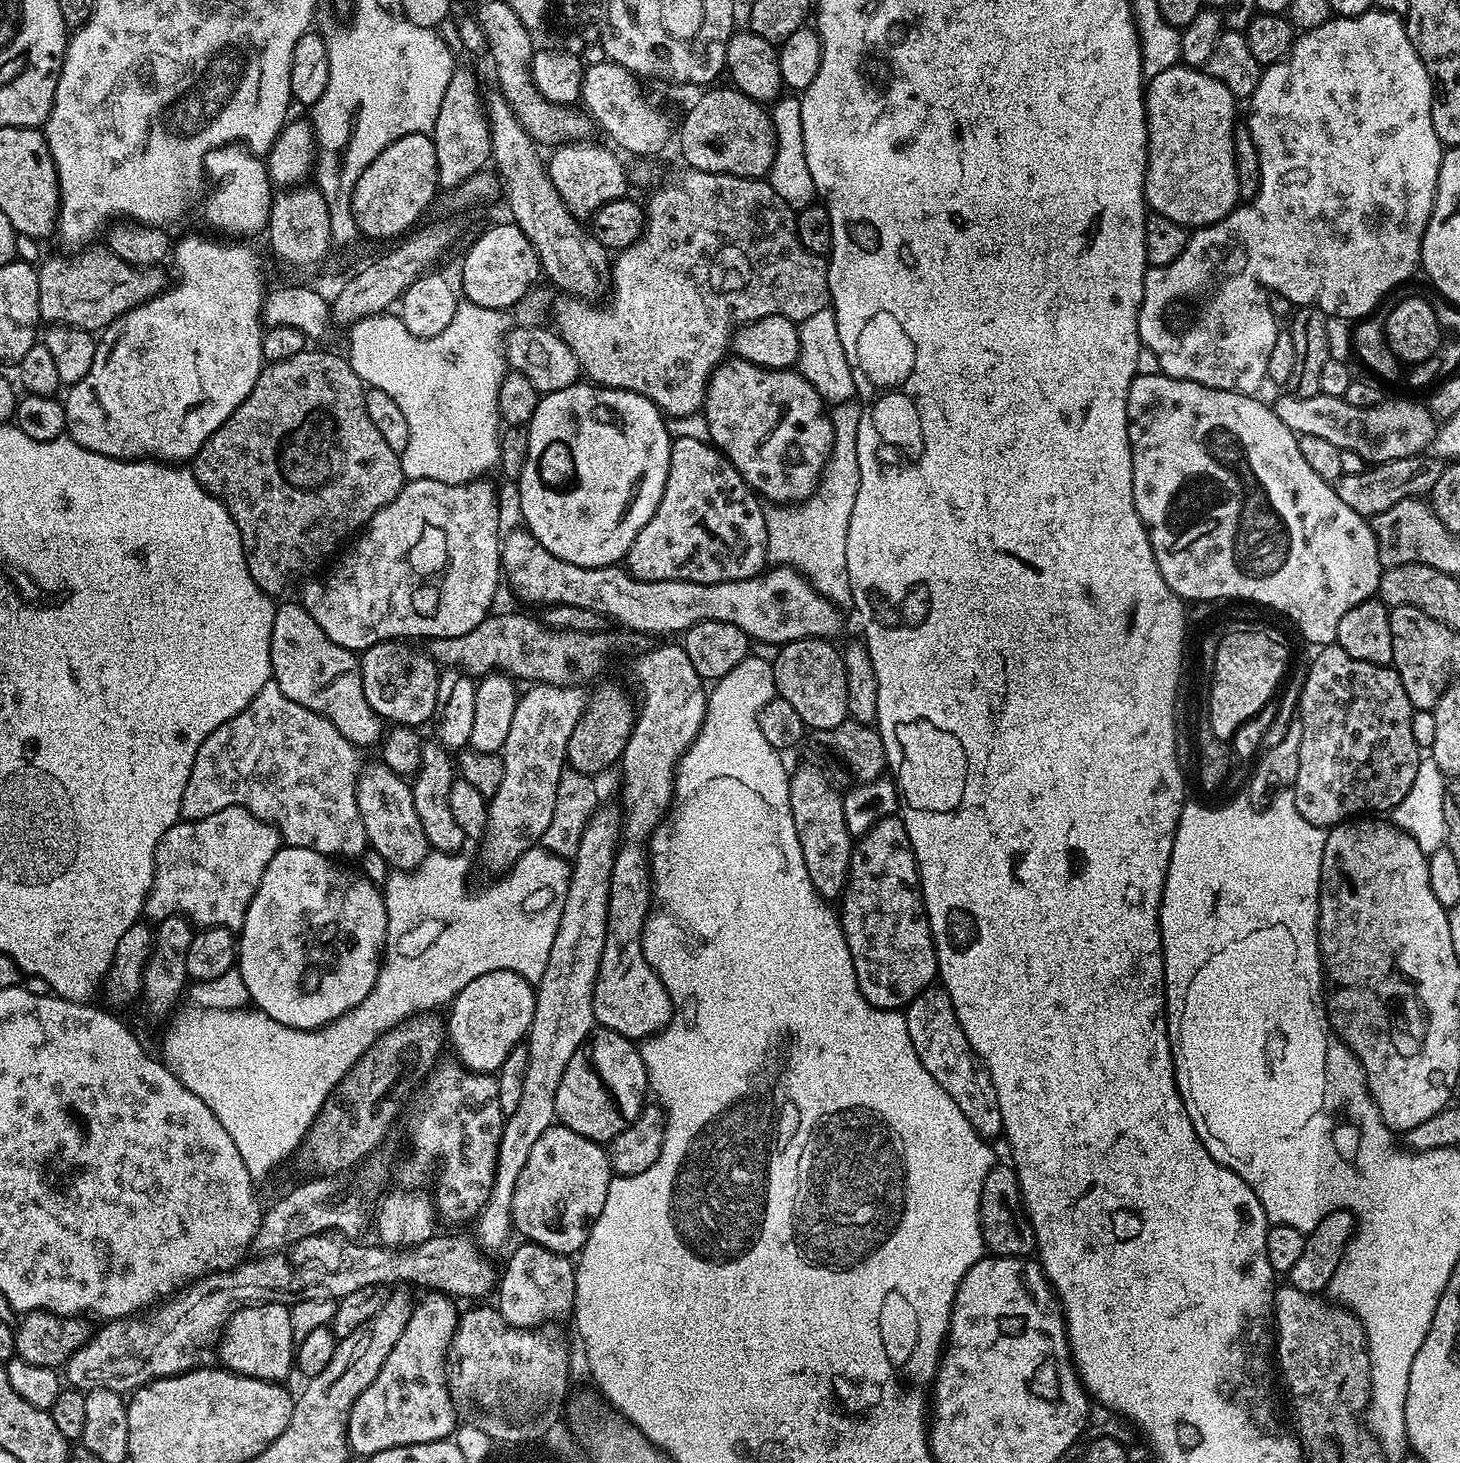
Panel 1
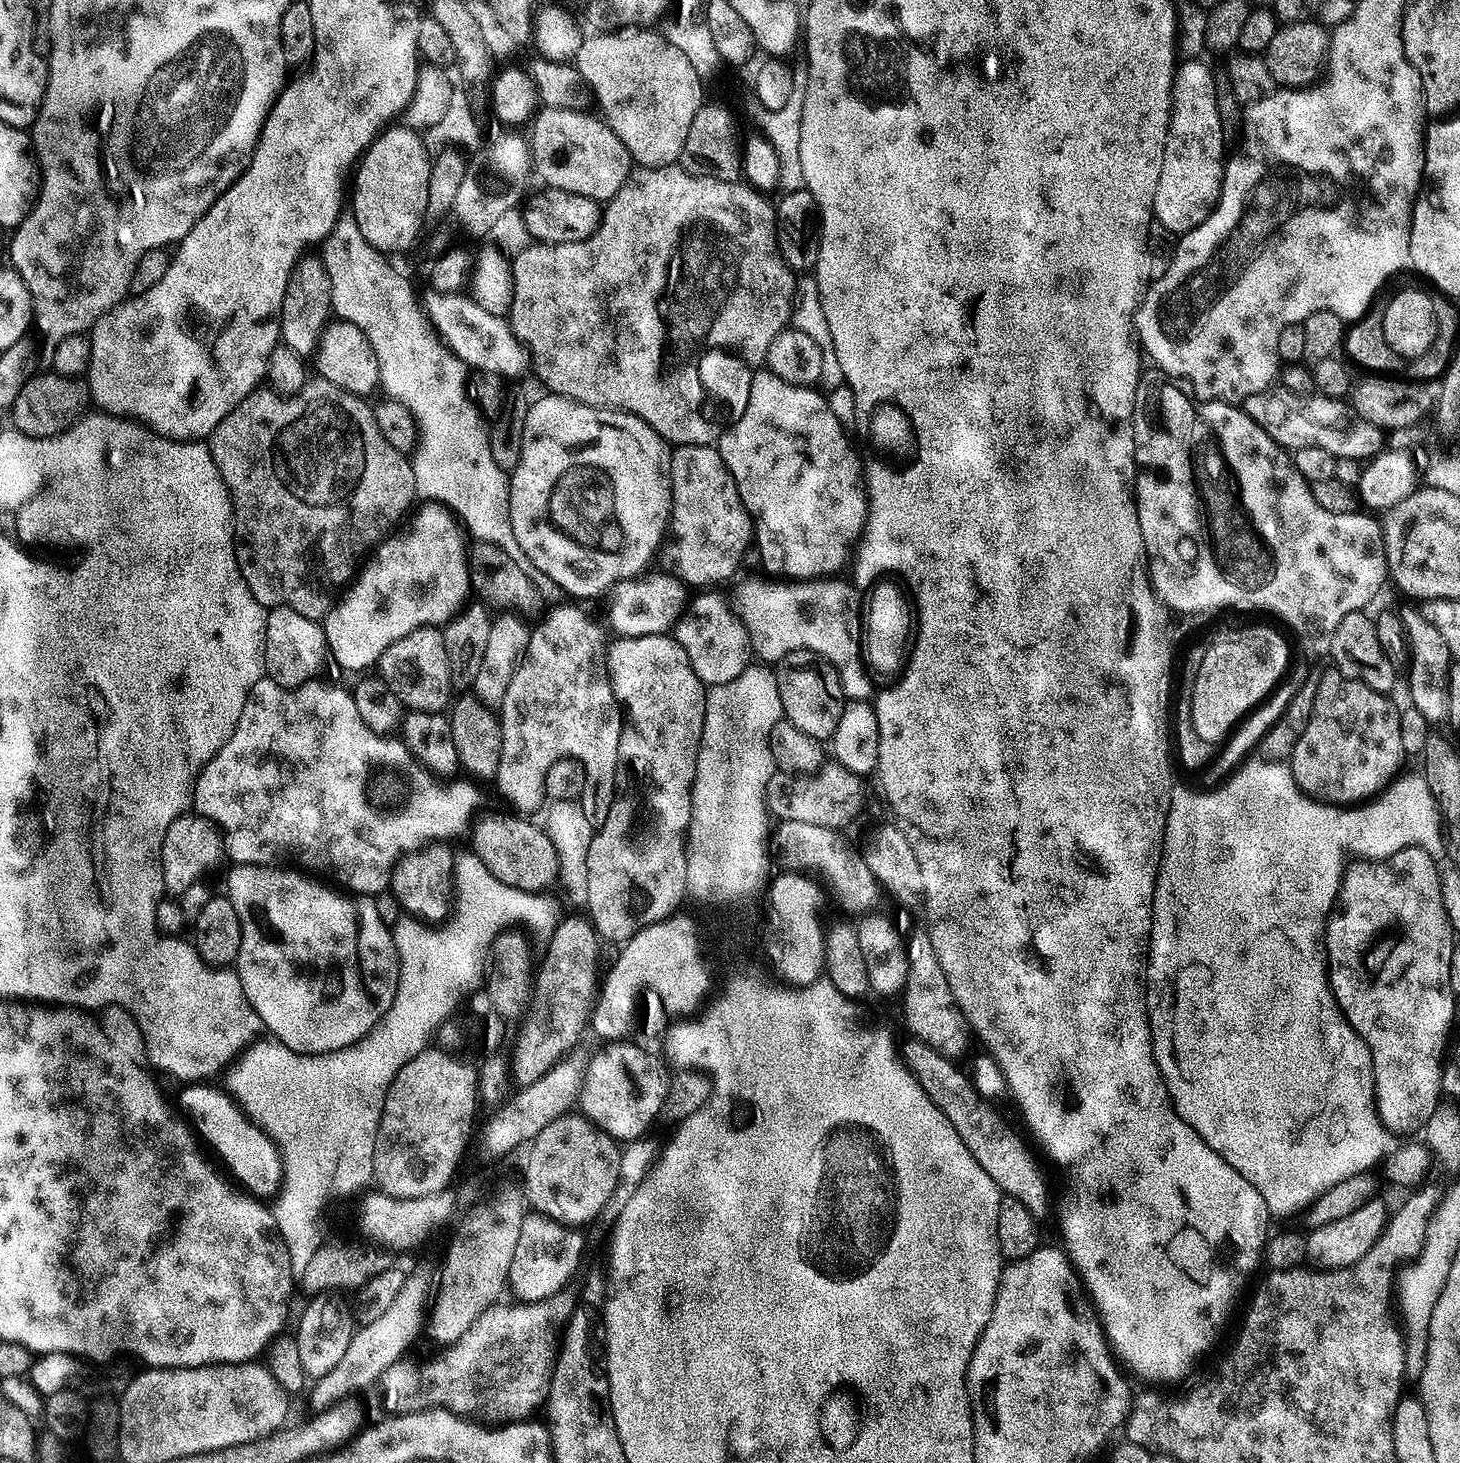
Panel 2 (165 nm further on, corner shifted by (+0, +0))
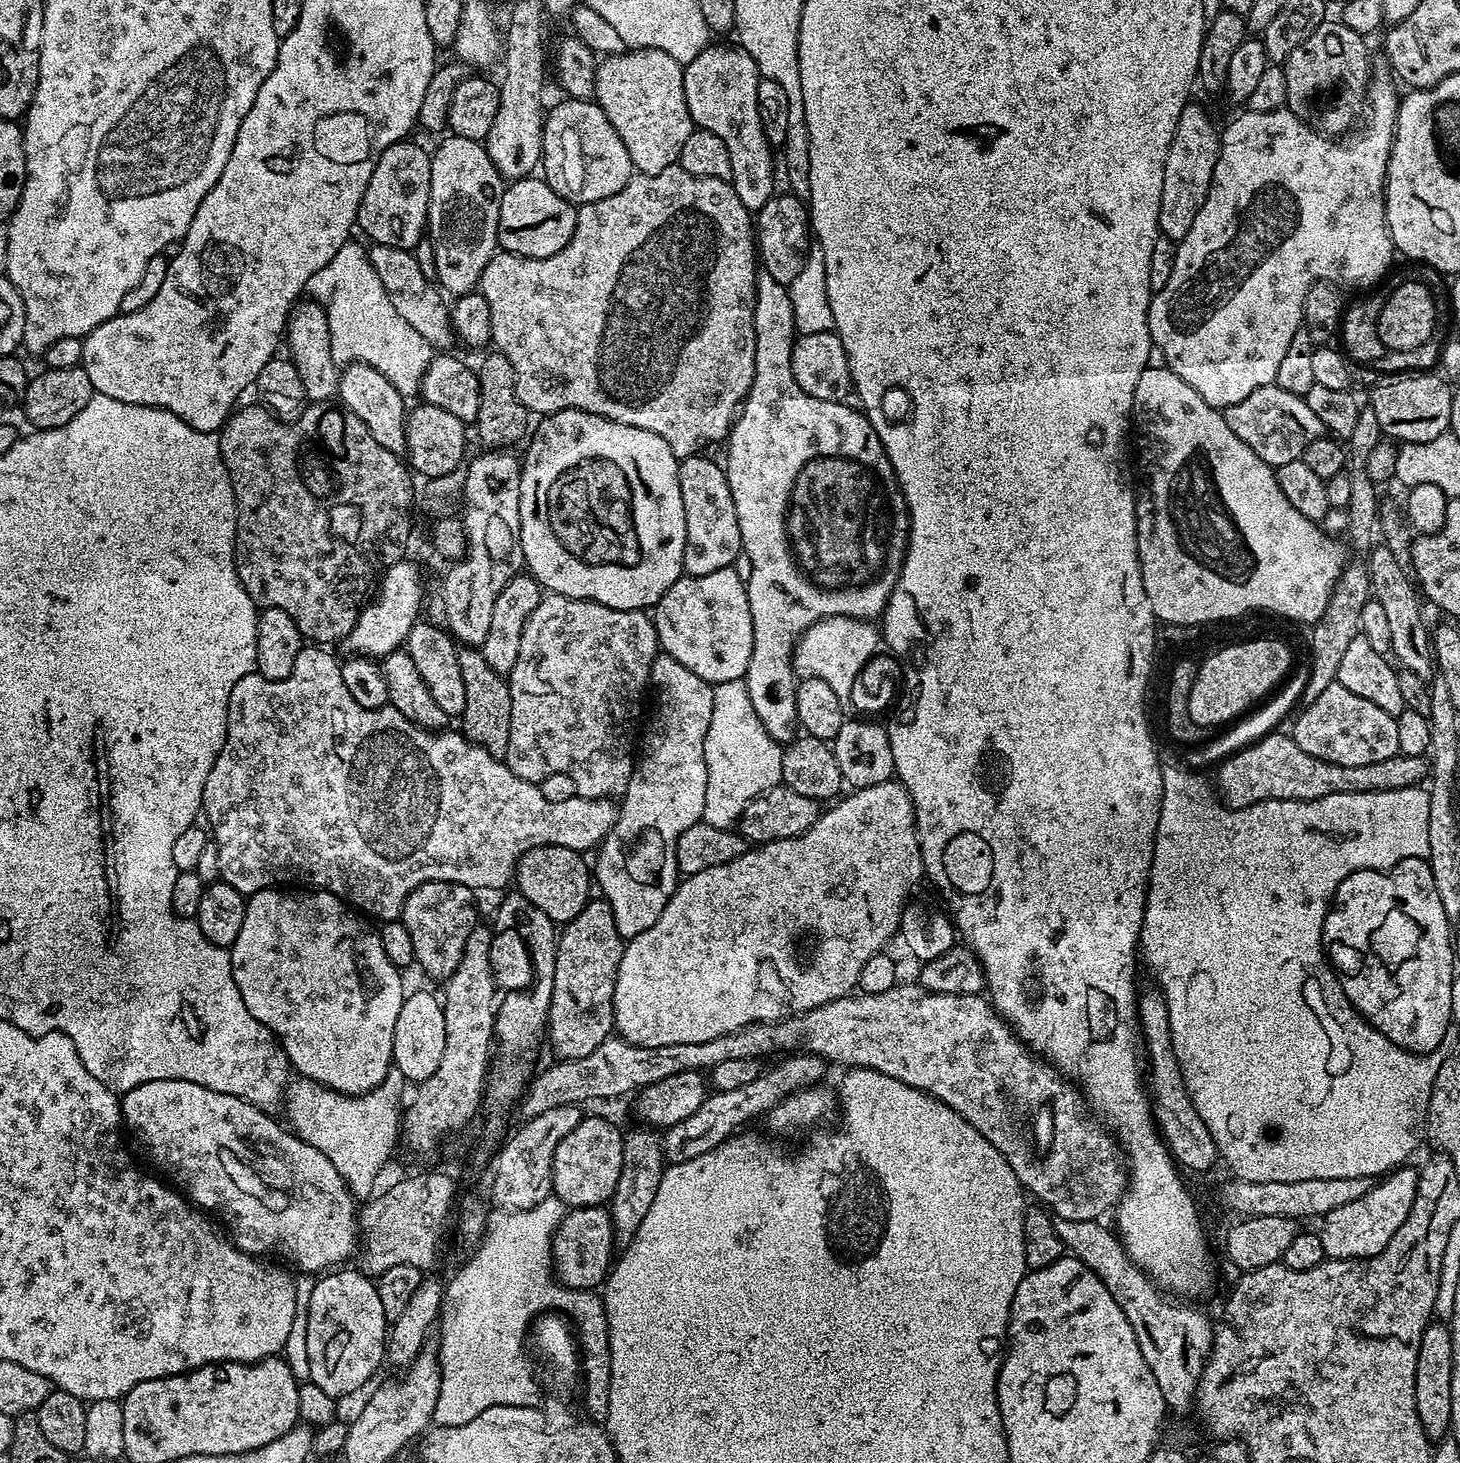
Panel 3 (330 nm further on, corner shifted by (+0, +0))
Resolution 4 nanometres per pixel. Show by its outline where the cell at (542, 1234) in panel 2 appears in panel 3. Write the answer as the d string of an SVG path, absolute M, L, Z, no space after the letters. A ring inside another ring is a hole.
M597 1206L565 1211L556 1231L552 1233L552 1268L555 1279L565 1288L596 1290L603 1285L613 1260L613 1228L609 1209Z

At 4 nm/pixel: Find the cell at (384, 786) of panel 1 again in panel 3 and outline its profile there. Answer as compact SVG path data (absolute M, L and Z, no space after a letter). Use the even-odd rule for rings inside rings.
M430 880L418 885L406 898L402 919L406 930L410 930L410 942L414 942L415 963L421 964L439 982L447 981L464 957L466 938L470 938L477 923L476 896L477 893L464 884Z

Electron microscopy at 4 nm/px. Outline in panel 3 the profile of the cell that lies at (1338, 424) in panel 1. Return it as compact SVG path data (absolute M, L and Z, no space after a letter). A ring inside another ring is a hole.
M1275 383L1254 390L1242 398L1242 402L1223 409L1223 414L1234 434L1238 434L1238 438L1242 438L1242 442L1246 442L1246 446L1250 446L1264 462L1273 466L1301 459L1306 446L1326 432L1318 414L1306 406L1303 395L1288 393Z

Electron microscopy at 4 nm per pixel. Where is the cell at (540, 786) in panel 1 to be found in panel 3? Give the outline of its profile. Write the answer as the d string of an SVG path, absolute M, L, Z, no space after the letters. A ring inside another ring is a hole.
M548 594L541 599L540 604L530 614L526 626L522 630L522 646L518 646L518 662L514 662L510 675L507 677L510 690L510 746L506 763L514 775L531 784L539 784L550 774L562 774L571 769L571 764L584 764L588 771L587 799L599 800L601 798L623 797L626 786L632 777L634 767L634 752L632 756L632 740L628 735L632 732L632 723L636 720L636 707L640 704L640 695L650 684L650 669L653 660L658 655L658 641L656 626L650 619L649 613L644 610L623 612L593 600L575 600L569 596Z

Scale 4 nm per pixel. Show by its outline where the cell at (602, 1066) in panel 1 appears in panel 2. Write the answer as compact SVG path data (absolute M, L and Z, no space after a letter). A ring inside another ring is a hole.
M613 1039L591 1053L582 1082L579 1111L617 1142L638 1140L652 1123L657 1123L662 1102L666 1102L670 1068L659 1055L647 1052L627 1039Z

